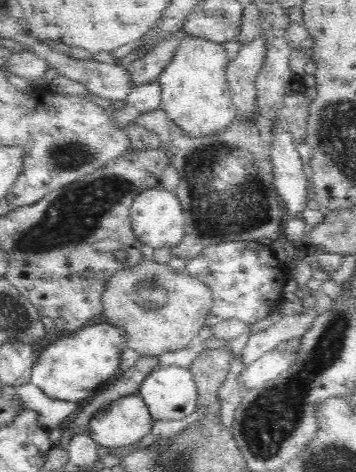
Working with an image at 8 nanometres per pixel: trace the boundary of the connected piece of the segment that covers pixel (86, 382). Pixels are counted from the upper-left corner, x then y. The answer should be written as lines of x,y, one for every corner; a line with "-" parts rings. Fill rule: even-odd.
91,323
77,333
49,344
37,354
30,382
52,399
79,403
95,396
98,388
115,375
115,371
119,369
121,353
128,347
128,341
129,337
121,327
115,327
110,323

